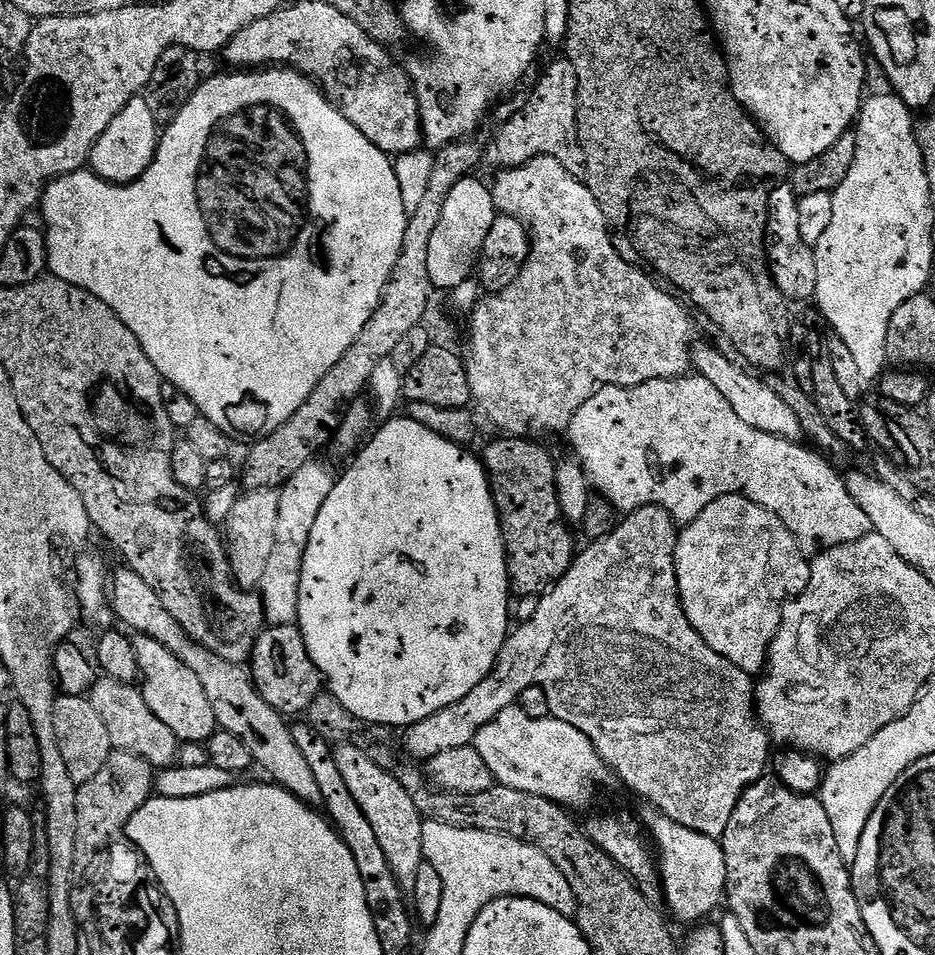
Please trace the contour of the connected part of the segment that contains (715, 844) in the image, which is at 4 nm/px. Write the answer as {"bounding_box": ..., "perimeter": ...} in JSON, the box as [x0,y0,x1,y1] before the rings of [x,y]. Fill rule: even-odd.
{"bounding_box":[646,810,726,921],"perimeter":[[[652,810],[649,813],[648,824],[646,820],[646,832],[654,841],[654,848],[658,853],[662,896],[665,901],[668,899],[669,909],[667,908],[667,911],[669,913],[672,911],[680,920],[703,921],[700,920],[703,916],[710,915],[719,904],[721,907],[726,900],[726,858],[724,857],[723,843],[715,836],[686,830],[686,826],[678,826],[678,822],[666,818],[661,812]]]}

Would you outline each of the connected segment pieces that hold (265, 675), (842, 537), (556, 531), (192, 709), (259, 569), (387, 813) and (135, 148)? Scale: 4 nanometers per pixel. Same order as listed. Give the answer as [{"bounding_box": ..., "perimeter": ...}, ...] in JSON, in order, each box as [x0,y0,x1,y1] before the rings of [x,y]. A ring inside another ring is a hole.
[{"bounding_box":[250,624,322,718],"perimeter":[[[296,624],[265,627],[252,651],[250,671],[258,694],[262,694],[262,698],[266,698],[266,702],[285,718],[293,718],[299,712],[300,715],[307,713],[314,698],[322,694],[320,671],[314,666],[310,650],[306,650],[306,642]]]},{"bounding_box":[566,374,872,558],"perimeter":[[[699,374],[674,380],[651,380],[633,388],[605,384],[572,415],[566,435],[572,447],[571,455],[584,468],[589,485],[605,496],[620,514],[657,504],[672,515],[677,525],[683,526],[694,522],[694,518],[718,498],[745,496],[780,517],[809,558],[839,544],[858,542],[858,538],[872,532],[870,518],[866,518],[862,506],[850,498],[845,477],[839,476],[819,451],[746,426],[734,406]]]},{"bounding_box":[482,434,578,597],"perimeter":[[[507,434],[492,440],[482,451],[484,472],[488,475],[488,485],[494,498],[494,506],[498,510],[500,529],[504,535],[504,549],[508,555],[508,583],[513,597],[528,595],[540,596],[549,591],[570,570],[572,561],[578,555],[578,547],[572,541],[573,529],[562,514],[562,506],[558,506],[558,490],[556,489],[557,461],[535,439]]]},{"bounding_box":[132,636,218,745],"perimeter":[[[136,636],[132,645],[140,667],[138,687],[146,698],[146,704],[154,710],[154,714],[158,714],[160,721],[169,730],[174,730],[176,737],[185,745],[203,745],[218,731],[218,725],[214,718],[214,706],[210,706],[210,698],[206,698],[202,682],[198,682],[190,666],[178,662],[178,658],[174,658],[166,646],[154,642],[154,638]]]},{"bounding_box":[222,488,280,590],"perimeter":[[[275,488],[248,490],[241,495],[239,502],[230,510],[222,525],[222,535],[228,545],[228,561],[242,590],[259,589],[266,565],[274,551],[274,534],[278,527],[280,494]]]},{"bounding_box":[334,742,426,894],"perimeter":[[[340,742],[335,745],[334,751],[338,771],[358,806],[362,806],[362,814],[366,814],[370,827],[374,829],[386,853],[386,862],[390,862],[390,870],[394,870],[394,878],[398,878],[400,887],[410,894],[417,881],[418,869],[426,863],[422,850],[422,826],[425,819],[418,806],[414,806],[414,798],[406,794],[406,786],[398,782],[396,775],[387,767],[383,768],[378,761],[371,760],[365,749],[351,742]]]},{"bounding_box":[90,95,158,184],"perimeter":[[[143,95],[136,96],[106,126],[102,138],[92,147],[90,157],[91,171],[100,177],[101,181],[109,184],[133,184],[148,167],[152,165],[152,159],[156,157],[158,143],[158,125],[154,114],[150,114],[150,106],[144,101]]]}]

